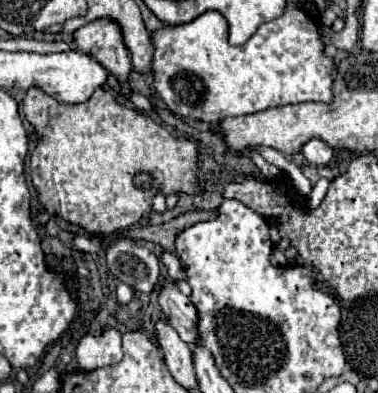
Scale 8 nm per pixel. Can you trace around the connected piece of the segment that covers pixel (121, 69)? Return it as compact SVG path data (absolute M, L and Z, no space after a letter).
M97 19L73 33L73 41L81 53L95 57L119 83L119 95L129 99L133 89L129 85L131 59L123 45L119 25L109 19Z

